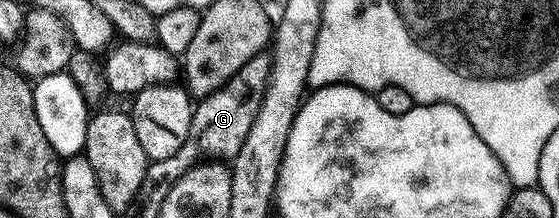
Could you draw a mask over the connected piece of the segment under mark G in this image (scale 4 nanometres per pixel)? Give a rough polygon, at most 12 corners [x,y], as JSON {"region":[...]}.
{"region":[[239,71],[193,109],[189,139],[145,172],[151,195],[206,152],[227,162],[239,154],[256,81]]}

